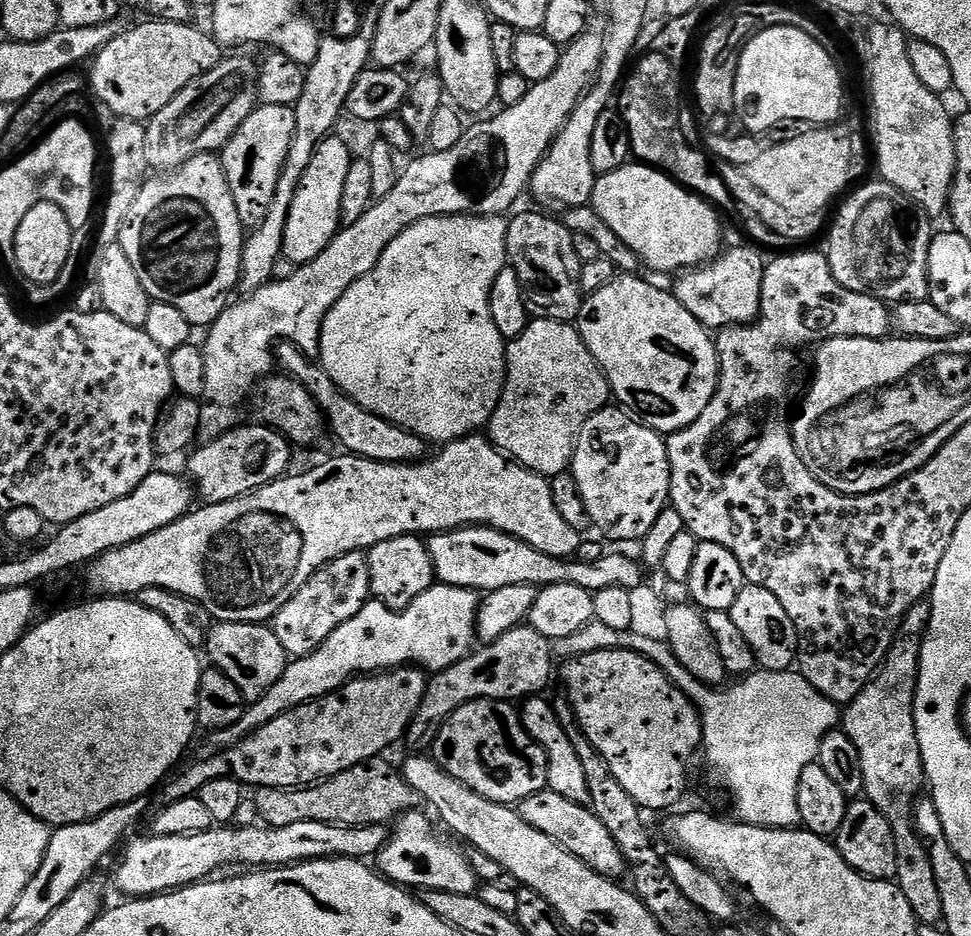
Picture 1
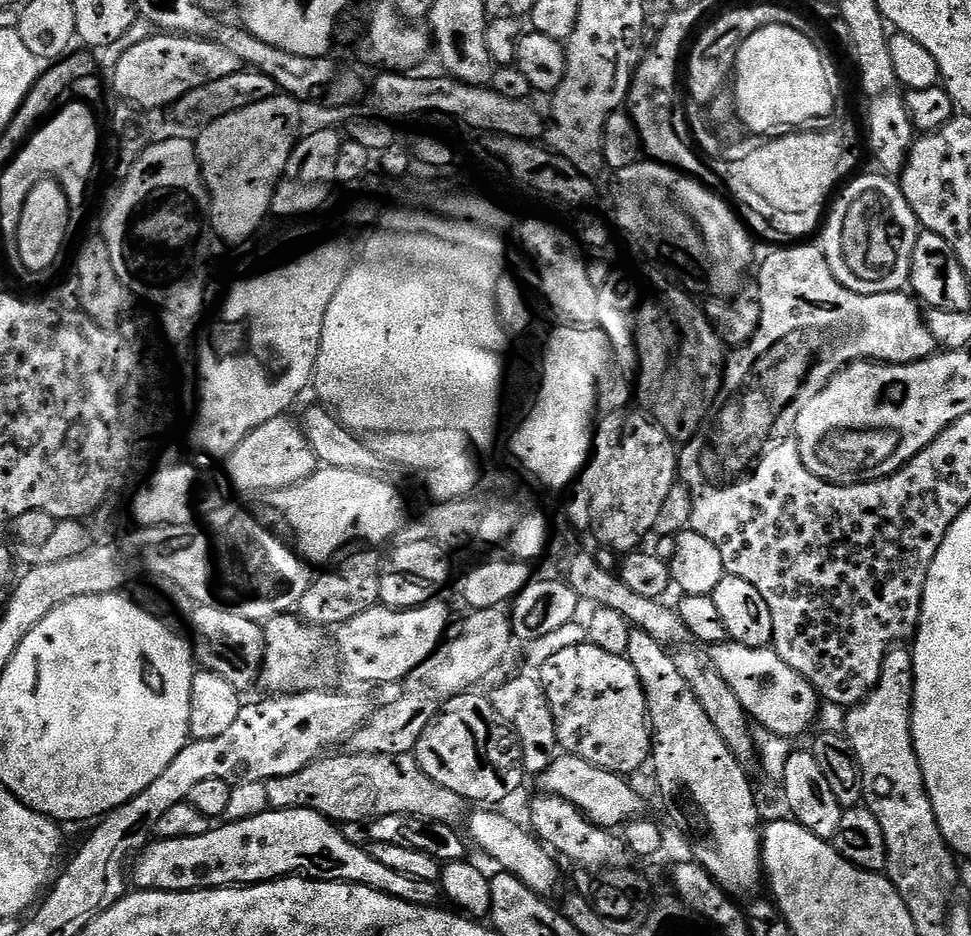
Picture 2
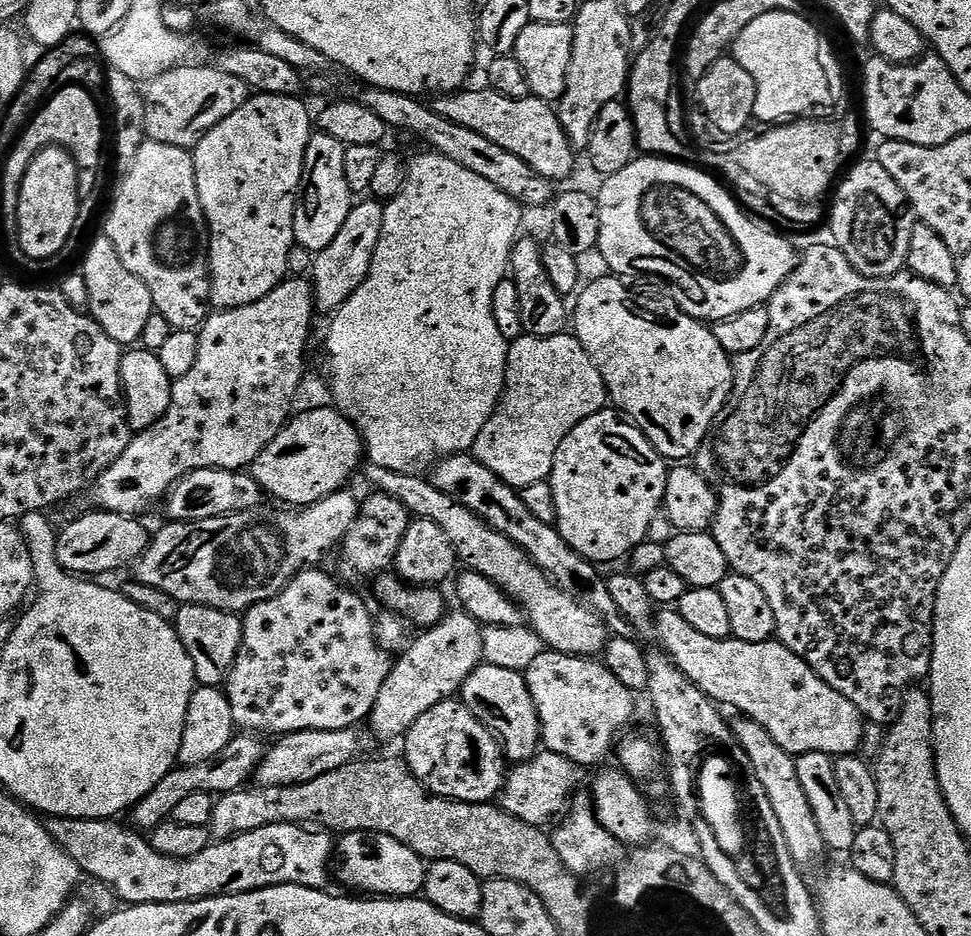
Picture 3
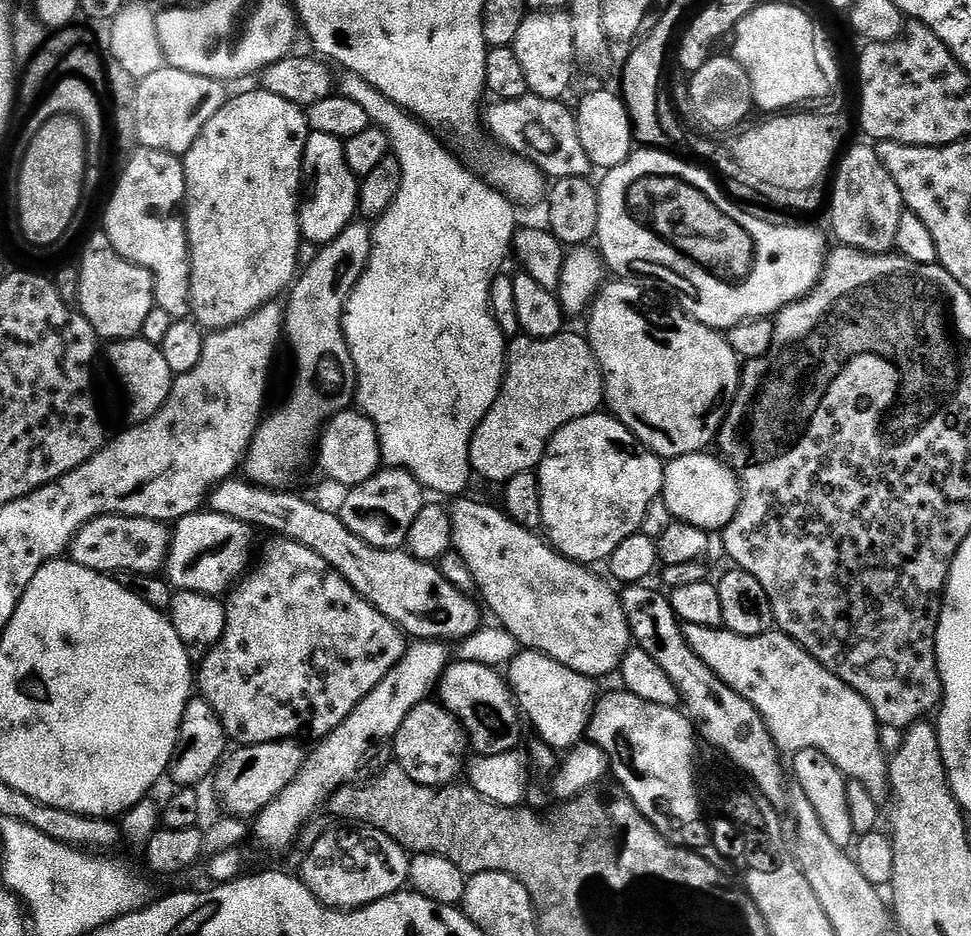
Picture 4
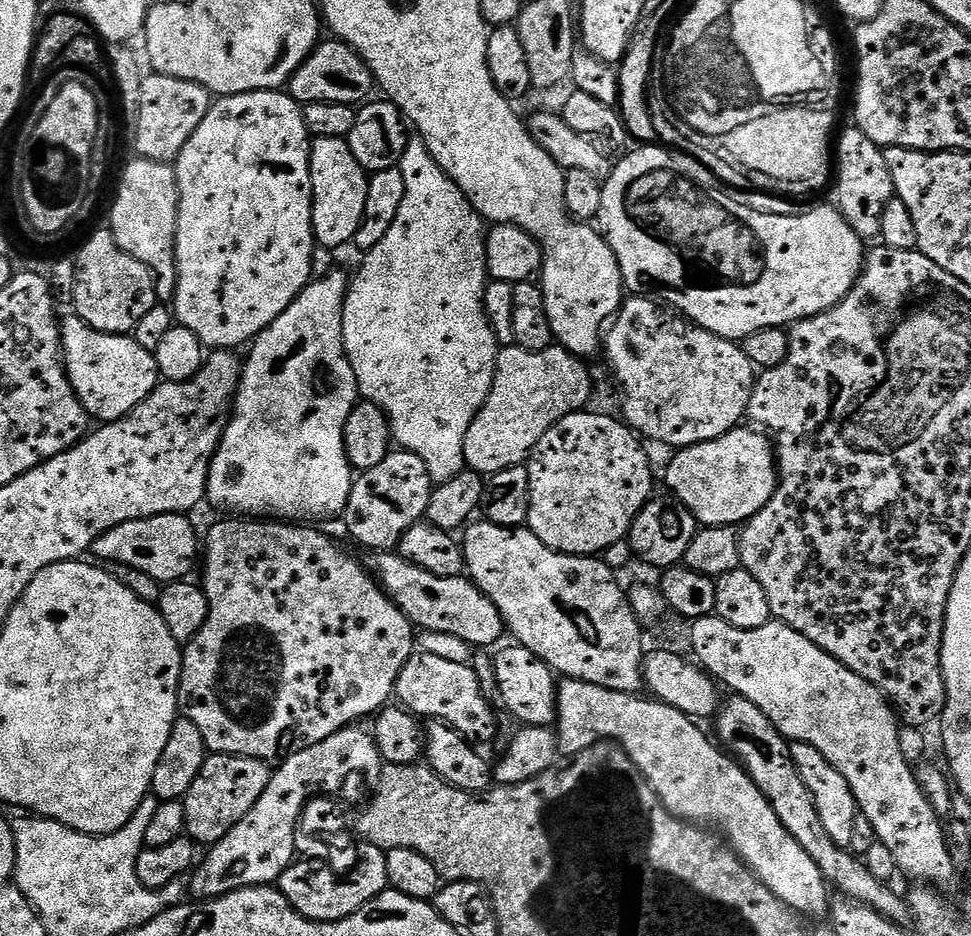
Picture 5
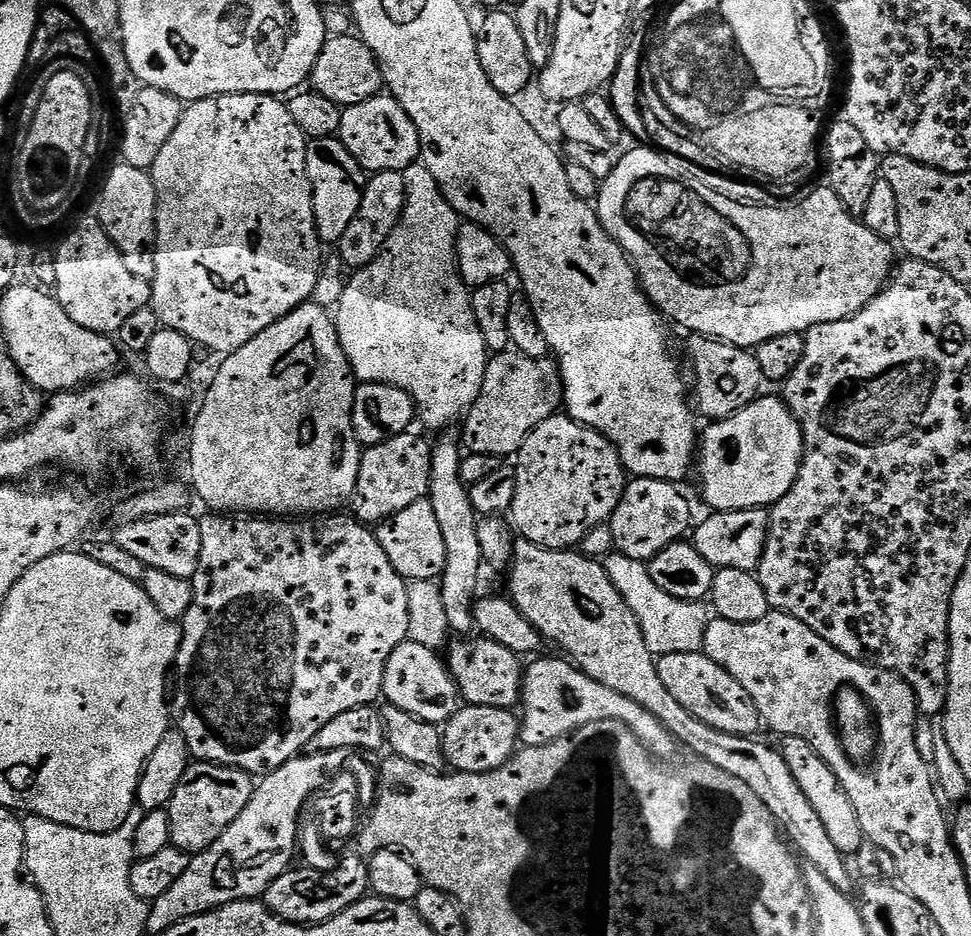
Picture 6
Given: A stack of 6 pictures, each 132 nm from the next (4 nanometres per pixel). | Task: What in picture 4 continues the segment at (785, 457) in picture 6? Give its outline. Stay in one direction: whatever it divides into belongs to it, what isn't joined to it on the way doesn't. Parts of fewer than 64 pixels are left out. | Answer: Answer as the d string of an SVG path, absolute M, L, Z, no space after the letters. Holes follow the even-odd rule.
M700 451L675 457L665 463L662 504L664 500L673 521L715 534L730 523L738 510L740 482L736 479L735 472L719 455L708 455L707 451Z

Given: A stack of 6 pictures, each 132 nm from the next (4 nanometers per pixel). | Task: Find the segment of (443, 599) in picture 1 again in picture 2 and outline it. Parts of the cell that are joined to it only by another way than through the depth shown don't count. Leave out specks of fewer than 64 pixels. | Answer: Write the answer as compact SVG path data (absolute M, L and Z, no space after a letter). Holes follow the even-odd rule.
M440 598L427 600L413 608L373 606L339 625L336 648L344 663L344 672L360 684L396 684L411 677L434 654L444 640L450 623L448 608Z

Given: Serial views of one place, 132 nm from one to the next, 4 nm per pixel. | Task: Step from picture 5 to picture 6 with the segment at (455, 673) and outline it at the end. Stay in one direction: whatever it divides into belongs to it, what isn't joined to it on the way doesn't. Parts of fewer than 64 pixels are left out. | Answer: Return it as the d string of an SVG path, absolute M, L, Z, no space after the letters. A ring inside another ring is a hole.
M405 640L398 646L398 650L394 650L394 654L390 654L390 662L386 662L386 674L382 678L382 686L384 687L382 696L385 701L388 699L387 703L393 708L402 710L406 714L414 714L419 720L444 726L461 707L462 699L456 681L449 672L445 661L441 657L439 660L436 656L439 656L437 649L418 646L418 642Z

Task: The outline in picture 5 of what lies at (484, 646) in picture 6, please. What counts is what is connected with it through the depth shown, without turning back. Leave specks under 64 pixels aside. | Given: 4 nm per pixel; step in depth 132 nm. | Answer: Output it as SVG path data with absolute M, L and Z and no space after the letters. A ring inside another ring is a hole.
M509 644L504 652L497 654L494 660L494 678L496 692L504 703L504 708L519 723L530 727L549 727L556 723L557 673L551 666L542 662L530 650L517 644Z

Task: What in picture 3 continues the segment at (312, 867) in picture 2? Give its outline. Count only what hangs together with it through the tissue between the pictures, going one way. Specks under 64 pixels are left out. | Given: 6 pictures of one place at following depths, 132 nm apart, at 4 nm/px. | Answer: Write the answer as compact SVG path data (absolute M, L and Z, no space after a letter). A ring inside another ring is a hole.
M53 816L47 821L48 833L58 846L80 867L85 877L101 880L125 905L177 904L187 900L205 900L207 896L231 896L234 892L253 892L255 888L269 888L275 884L297 884L307 888L327 889L328 863L334 860L334 836L331 831L309 826L304 822L273 822L229 840L209 843L206 850L188 858L172 858L154 850L151 839L131 827L123 828L111 820L62 818Z

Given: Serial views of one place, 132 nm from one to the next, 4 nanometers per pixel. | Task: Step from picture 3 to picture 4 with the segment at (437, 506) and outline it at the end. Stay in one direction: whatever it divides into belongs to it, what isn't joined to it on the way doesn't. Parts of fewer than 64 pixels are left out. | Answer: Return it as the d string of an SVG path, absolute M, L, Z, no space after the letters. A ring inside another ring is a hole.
M457 499L453 503L456 505L450 508L452 548L466 562L475 591L480 591L479 599L486 608L488 603L489 610L500 619L497 620L499 627L507 630L517 645L546 654L578 674L593 678L608 676L611 672L613 675L633 643L617 589L612 589L613 585L604 576L605 581L595 576L591 567L566 559L547 539L540 537L539 540L533 529L523 528L499 507L491 508L488 504L468 499Z

